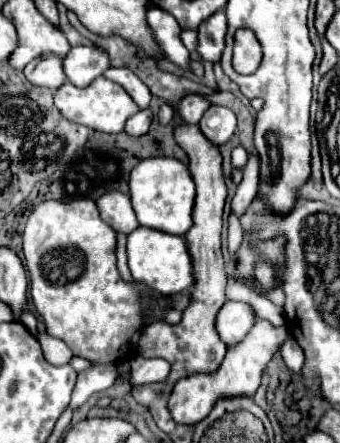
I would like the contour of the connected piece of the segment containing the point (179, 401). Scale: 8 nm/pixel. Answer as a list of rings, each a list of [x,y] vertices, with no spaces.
[[[254,316],[254,328],[246,334],[246,338],[240,344],[228,348],[222,366],[214,374],[194,374],[176,382],[168,402],[168,410],[172,418],[178,424],[198,424],[210,414],[214,400],[222,396],[252,396],[260,386],[260,378],[266,364],[270,362],[274,352],[278,352],[280,344],[286,338],[288,338],[288,330],[274,328],[268,320]]]

